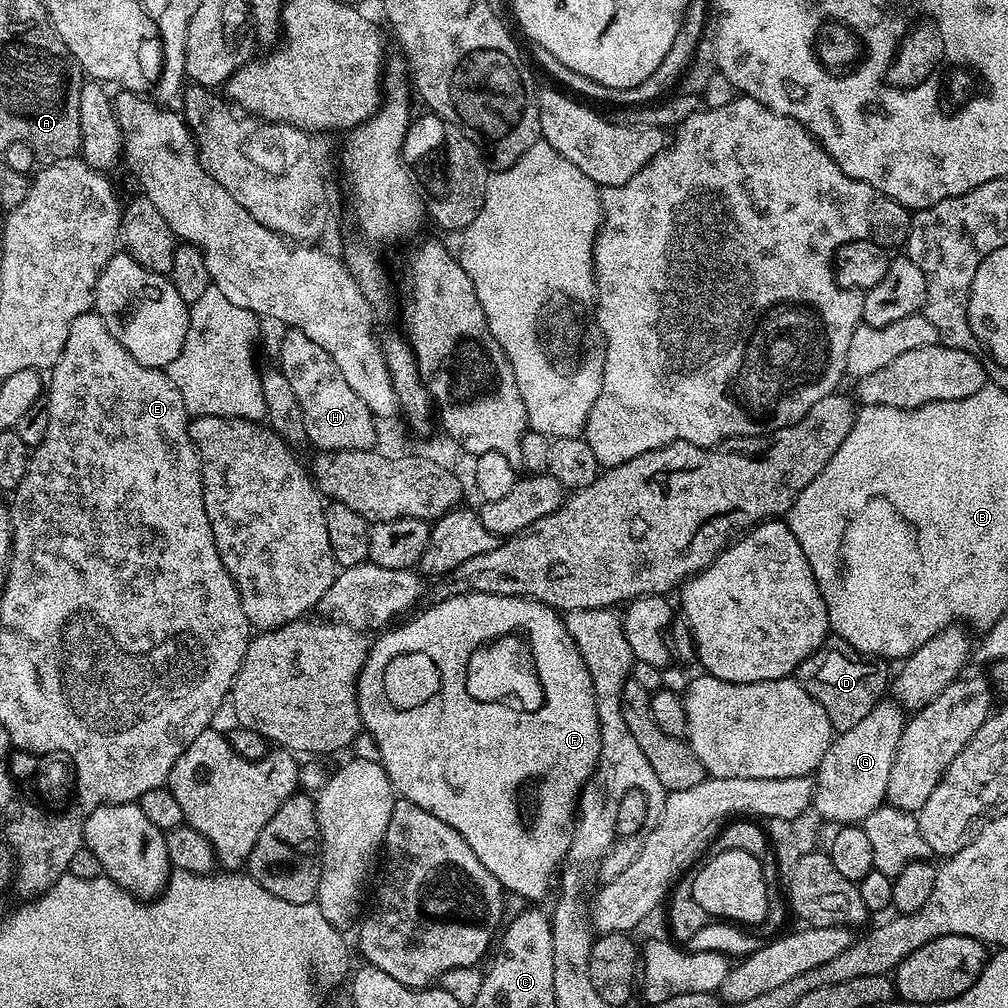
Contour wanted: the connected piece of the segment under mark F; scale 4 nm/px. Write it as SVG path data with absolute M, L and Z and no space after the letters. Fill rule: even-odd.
M481 592L451 596L446 602L428 606L425 612L418 613L413 620L397 628L392 626L381 631L381 636L371 641L368 657L360 671L356 683L356 701L363 731L372 735L380 751L378 759L397 797L414 802L414 806L422 806L422 810L434 814L434 818L442 818L446 826L462 834L466 846L470 846L470 850L478 854L478 862L482 862L482 866L486 866L486 870L498 878L505 893L512 895L513 892L528 900L524 902L540 902L548 892L548 883L551 880L553 883L562 858L570 850L580 794L599 760L596 687L592 685L588 668L568 632L532 634L532 676L540 688L540 702L536 708L544 710L534 716L524 716L502 710L500 706L472 702L466 696L466 684L476 654L494 646L496 642L504 642L504 630L510 630L516 624L528 626L532 630L532 618L524 618L524 600L522 610L518 610L518 616L514 616L514 610L494 610L502 604L500 596L498 602L494 602L494 598L494 594ZM492 738L518 740L514 742L518 744L518 766L510 770L494 770L480 762L486 756L484 748ZM527 780L544 780L540 784L540 801L536 804L536 821L532 824L532 833L520 828L520 808L516 805L520 784Z

